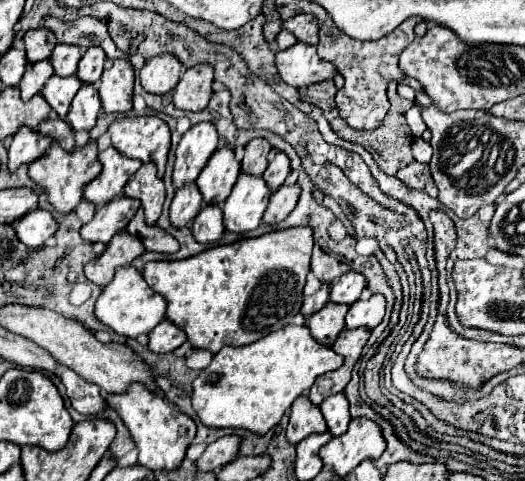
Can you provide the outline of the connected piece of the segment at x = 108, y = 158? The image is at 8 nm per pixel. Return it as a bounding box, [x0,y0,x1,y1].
[83,146,143,206]

